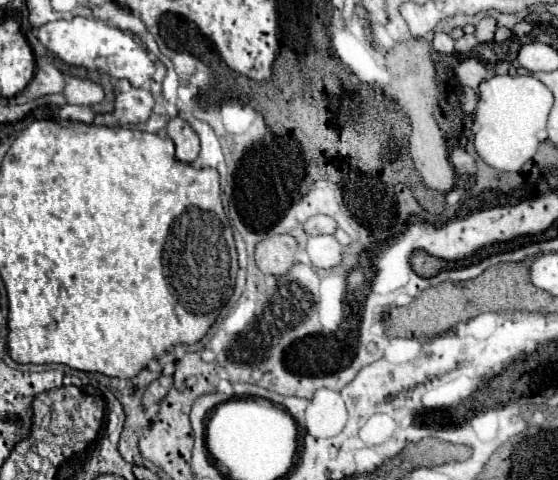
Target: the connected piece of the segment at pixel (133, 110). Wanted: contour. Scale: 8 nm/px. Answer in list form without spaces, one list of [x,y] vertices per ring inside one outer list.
[[[118,81],[114,87],[116,103],[114,111],[108,115],[98,115],[96,125],[136,125],[148,121],[154,107],[154,97],[146,89],[136,89],[128,81]]]

